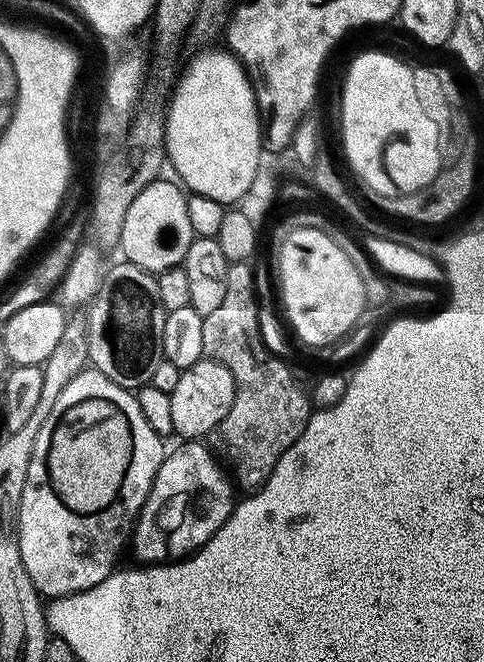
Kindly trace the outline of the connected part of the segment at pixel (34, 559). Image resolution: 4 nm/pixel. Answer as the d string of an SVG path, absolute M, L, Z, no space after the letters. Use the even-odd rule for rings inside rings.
M18 532L22 562L33 579L34 586L44 598L72 596L76 592L89 592L117 567L116 559L126 548L130 537L125 532Z

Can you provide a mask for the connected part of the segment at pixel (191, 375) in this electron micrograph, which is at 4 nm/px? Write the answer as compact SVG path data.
M205 358L179 373L176 385L170 388L170 416L173 418L173 433L185 436L185 441L196 442L216 431L226 418L236 397L237 382L232 369L219 358Z

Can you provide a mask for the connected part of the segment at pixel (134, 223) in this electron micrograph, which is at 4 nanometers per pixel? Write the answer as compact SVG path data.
M157 178L150 184L144 185L134 198L124 215L122 222L122 234L120 235L119 251L124 251L124 256L133 264L133 269L144 274L150 272L164 272L167 268L183 265L184 256L190 250L194 239L194 233L190 226L190 214L188 213L188 196L182 191L179 183Z

